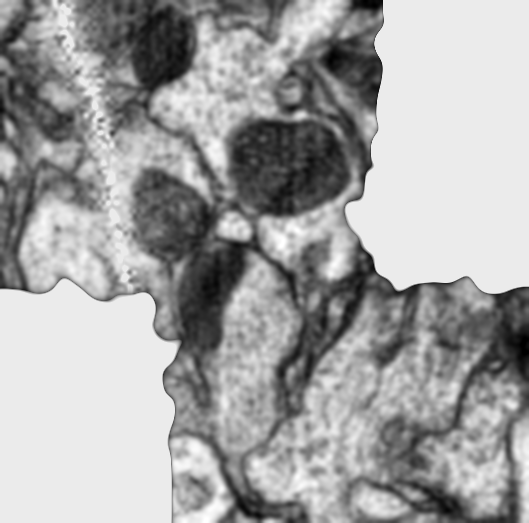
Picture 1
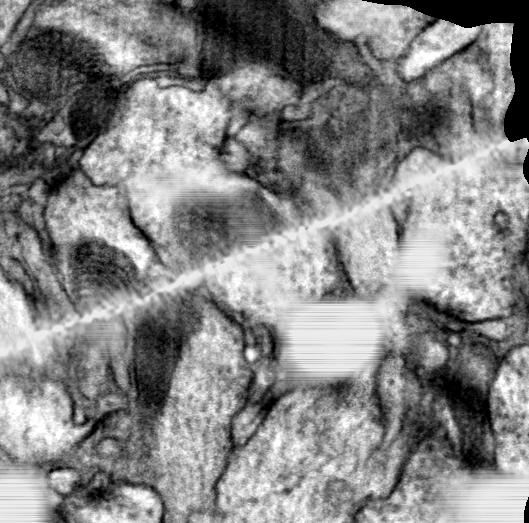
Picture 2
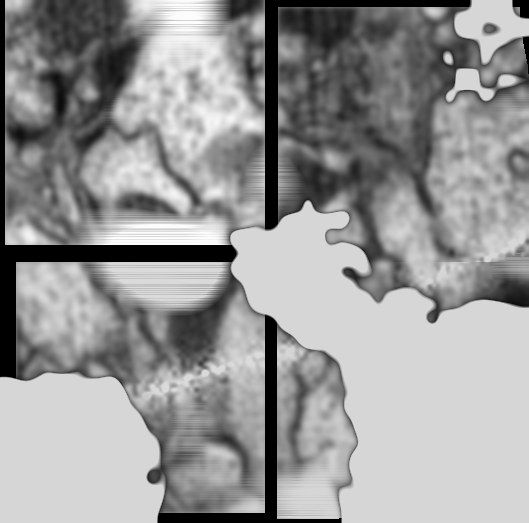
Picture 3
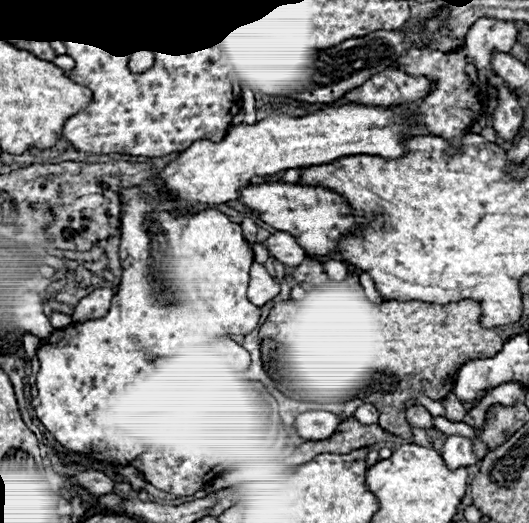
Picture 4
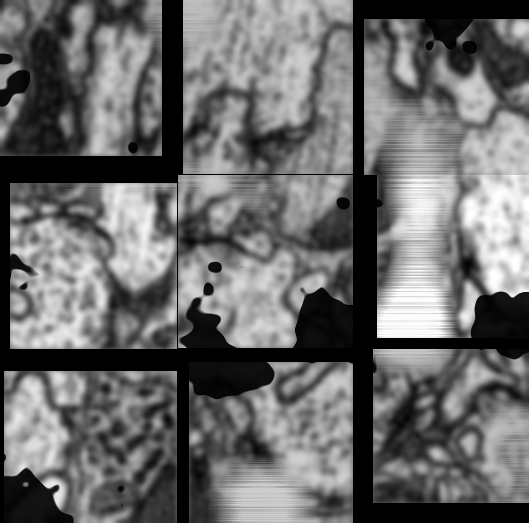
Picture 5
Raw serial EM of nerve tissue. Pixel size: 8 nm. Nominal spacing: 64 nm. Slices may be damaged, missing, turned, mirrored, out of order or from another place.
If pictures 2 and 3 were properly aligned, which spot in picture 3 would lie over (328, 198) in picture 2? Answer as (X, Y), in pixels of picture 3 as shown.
(367, 143)

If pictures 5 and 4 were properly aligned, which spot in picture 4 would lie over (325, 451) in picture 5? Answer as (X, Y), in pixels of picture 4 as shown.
(81, 393)

